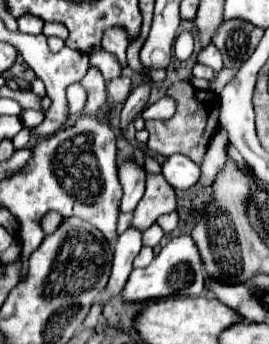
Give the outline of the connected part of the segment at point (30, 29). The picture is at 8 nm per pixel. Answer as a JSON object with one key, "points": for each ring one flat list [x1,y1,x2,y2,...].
{"points":[[21,16,17,18,19,22,19,30,21,32,27,32,27,34,41,34,41,28,43,28,43,20,39,20,39,16]]}

